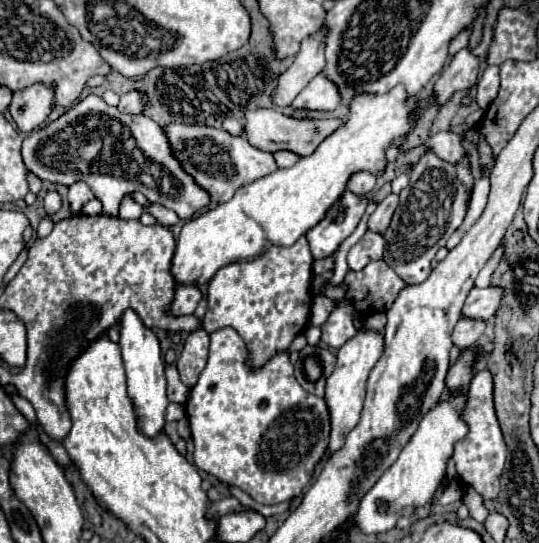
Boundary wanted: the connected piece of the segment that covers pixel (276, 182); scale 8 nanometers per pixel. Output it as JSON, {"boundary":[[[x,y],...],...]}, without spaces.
{"boundary":[[[402,86],[386,94],[354,96],[350,102],[350,116],[342,128],[328,136],[314,154],[300,158],[292,168],[276,170],[248,186],[238,188],[232,200],[216,204],[212,210],[188,220],[176,240],[170,274],[176,284],[204,284],[226,264],[254,260],[270,246],[292,246],[304,236],[322,216],[326,208],[342,196],[346,180],[358,172],[368,170],[380,174],[386,166],[384,150],[390,144],[402,146],[410,132],[412,106]]]}

